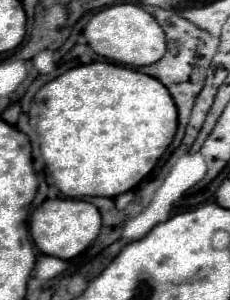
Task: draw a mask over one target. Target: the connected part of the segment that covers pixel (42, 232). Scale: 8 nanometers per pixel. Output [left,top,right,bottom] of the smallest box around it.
[30,199,100,259]

